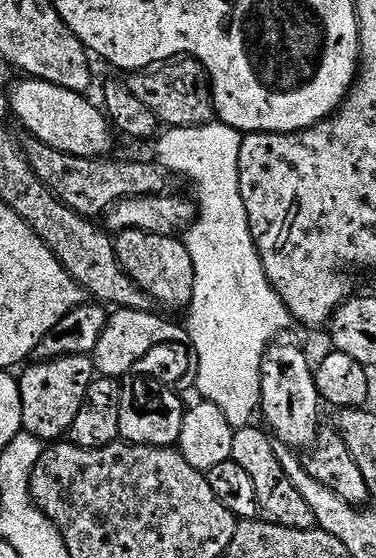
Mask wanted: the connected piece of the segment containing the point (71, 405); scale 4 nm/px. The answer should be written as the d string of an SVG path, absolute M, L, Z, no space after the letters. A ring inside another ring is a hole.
M58 355L56 359L34 362L34 367L24 368L25 376L20 376L21 400L23 401L23 428L42 441L57 439L73 426L75 417L79 417L79 409L85 404L87 389L93 384L95 368L92 358L86 355Z

